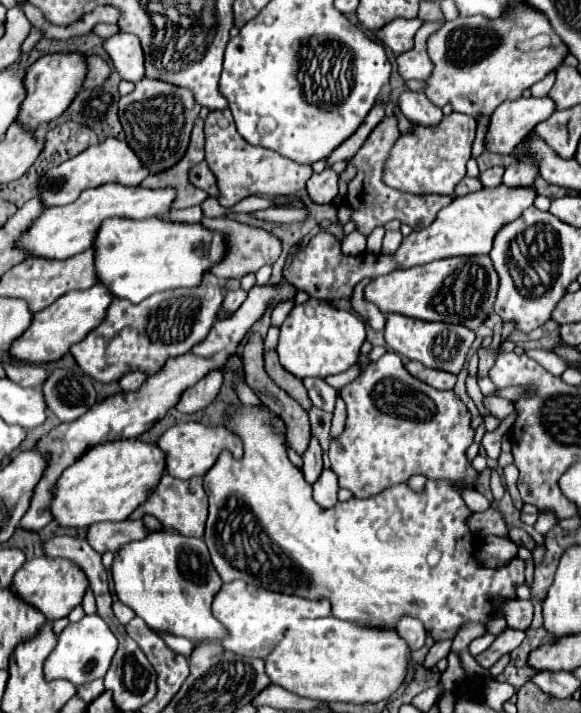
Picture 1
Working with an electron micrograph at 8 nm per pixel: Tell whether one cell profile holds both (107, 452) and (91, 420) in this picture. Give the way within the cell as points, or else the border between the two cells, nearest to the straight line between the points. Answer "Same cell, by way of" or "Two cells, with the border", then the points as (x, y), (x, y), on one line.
Two cells, with the border (50, 508), (50, 503), (53, 503), (54, 491), (57, 489), (61, 474), (81, 458), (87, 450), (103, 442), (139, 438)

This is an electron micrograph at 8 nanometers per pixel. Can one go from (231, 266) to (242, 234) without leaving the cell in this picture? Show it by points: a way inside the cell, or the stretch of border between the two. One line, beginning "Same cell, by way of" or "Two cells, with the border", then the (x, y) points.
Same cell, by way of (235, 250)

